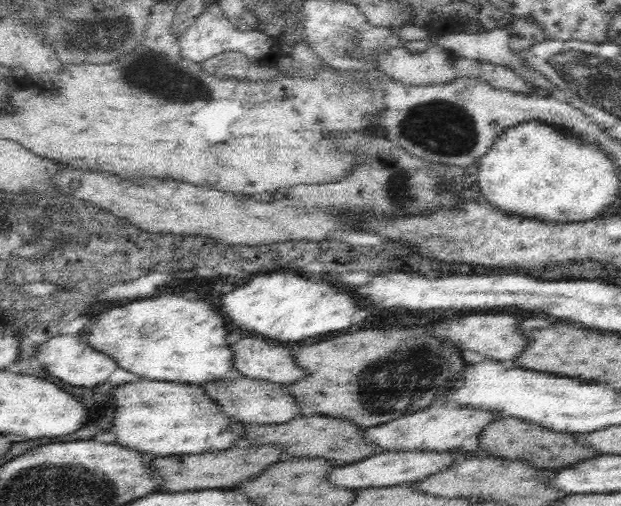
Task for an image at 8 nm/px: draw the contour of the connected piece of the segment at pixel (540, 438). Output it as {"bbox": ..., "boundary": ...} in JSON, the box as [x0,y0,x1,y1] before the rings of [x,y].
{"bbox":[475,417,598,470],"boundary":[[[499,417],[486,422],[475,435],[482,453],[511,461],[520,461],[530,467],[553,470],[562,466],[572,465],[574,462],[592,459],[598,454],[592,448],[582,446],[570,433],[548,431],[535,423],[528,423],[514,417]]]}

